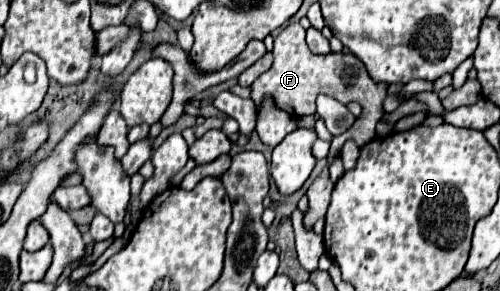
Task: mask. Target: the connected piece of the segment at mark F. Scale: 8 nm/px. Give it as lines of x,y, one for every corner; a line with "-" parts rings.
288,24
276,38
274,38
274,64
270,70
266,70
262,76
256,78
256,82
252,84
252,100
256,102
256,106
260,108
260,100
264,94
272,94
276,104
286,110
290,116
304,116
304,114
314,114
316,112
316,96
318,94
330,94
336,100
340,100
342,104
348,102
358,102
362,106
362,114
360,118
350,126
350,130
342,136
336,138
332,152
338,154
344,140
354,138
358,146
364,146
366,142
370,142
376,134
374,128
378,124
378,120
384,116
384,100
388,96
388,86
386,84
378,84
370,78
370,74
366,72
366,66
362,64
362,60
358,60
354,54
314,54
310,52
308,44
306,44
306,30
300,24

